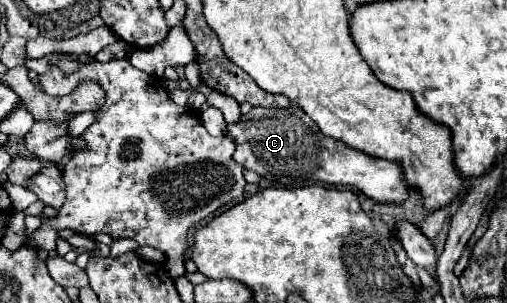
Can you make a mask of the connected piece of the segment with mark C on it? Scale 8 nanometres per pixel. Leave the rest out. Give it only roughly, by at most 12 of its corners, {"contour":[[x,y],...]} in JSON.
{"contour":[[299,106],[227,130],[233,158],[279,186],[325,182],[403,204],[401,164],[321,134]]}

